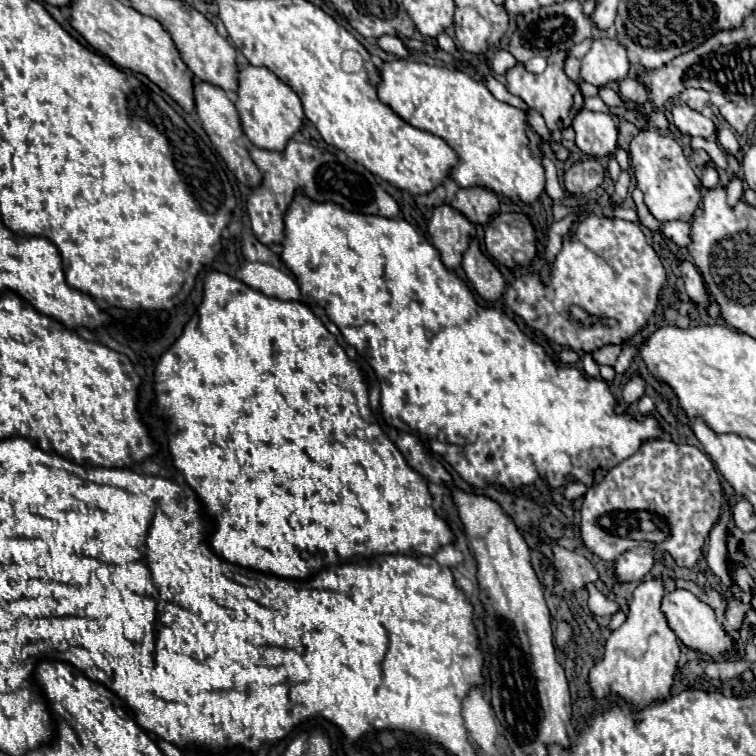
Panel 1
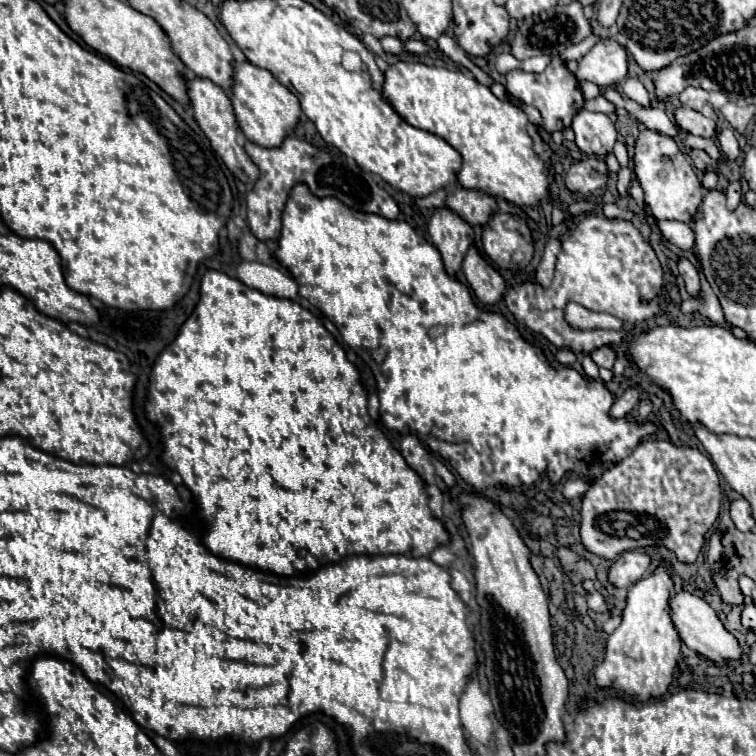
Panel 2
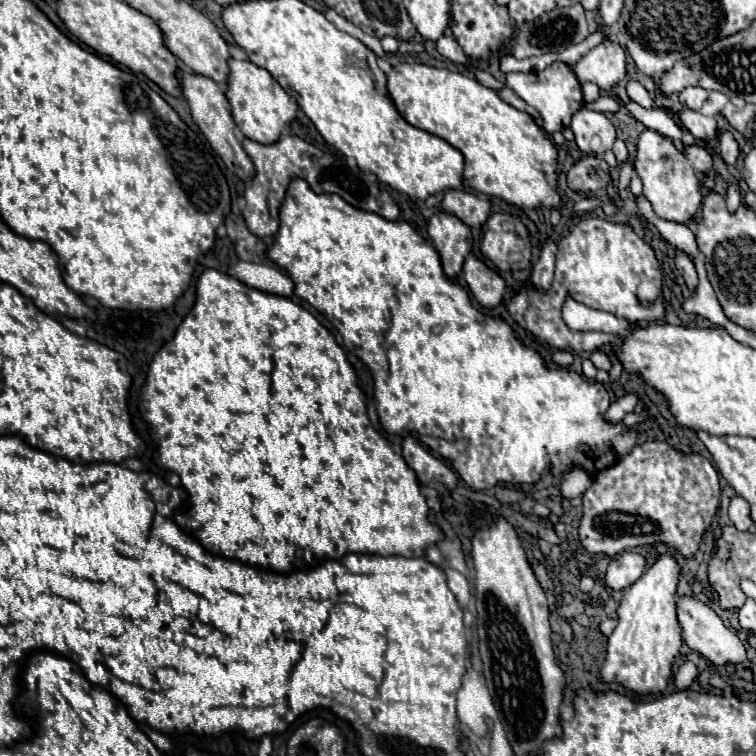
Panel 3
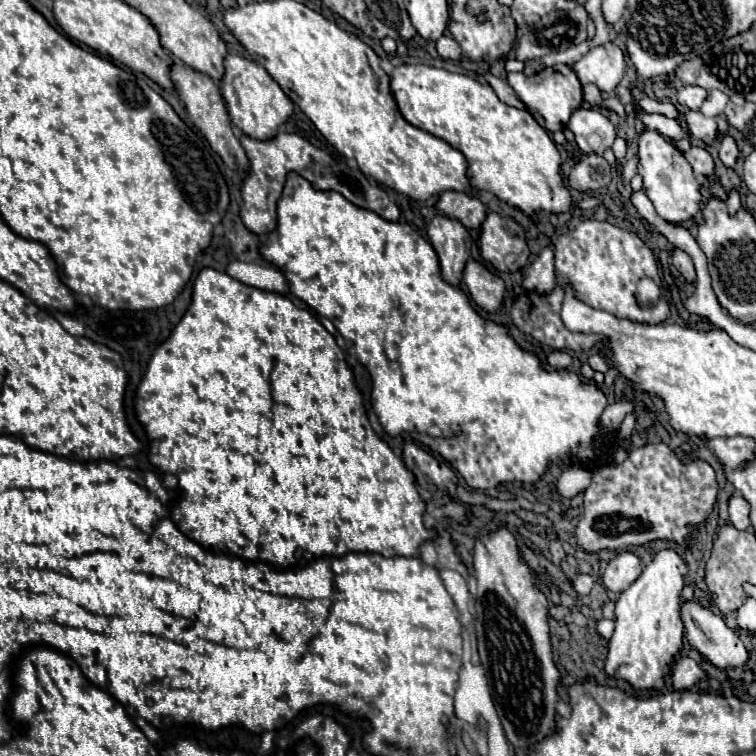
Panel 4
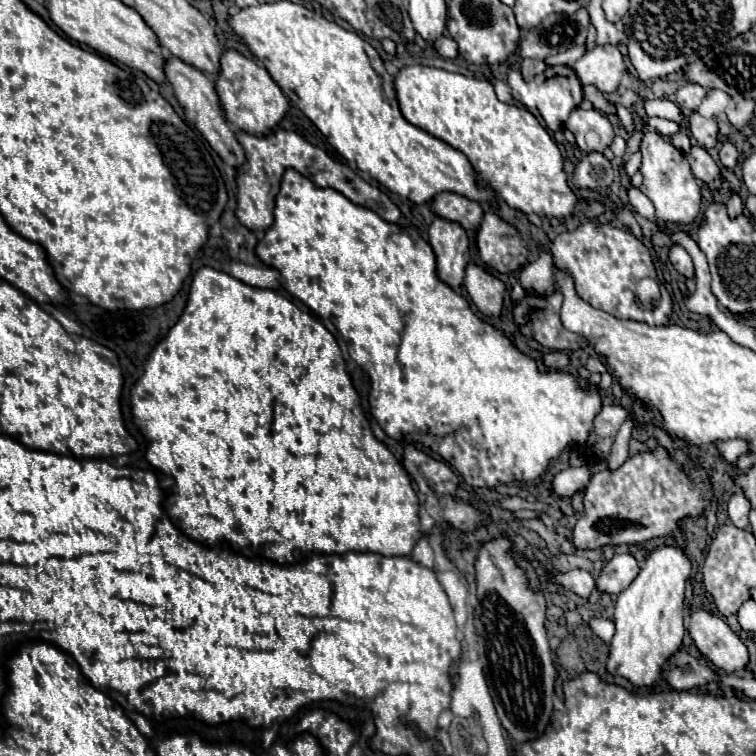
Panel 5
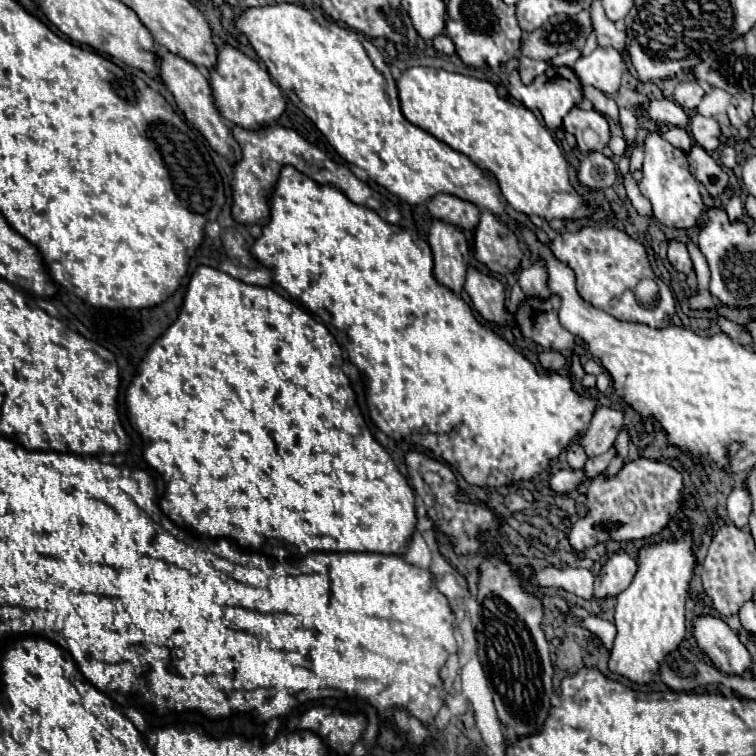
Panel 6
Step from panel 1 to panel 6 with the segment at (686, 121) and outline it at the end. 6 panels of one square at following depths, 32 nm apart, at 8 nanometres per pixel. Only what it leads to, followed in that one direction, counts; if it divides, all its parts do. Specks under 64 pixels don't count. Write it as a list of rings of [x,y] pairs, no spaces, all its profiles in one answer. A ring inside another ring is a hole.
[[[694,114],[690,120],[690,132],[706,152],[712,152],[722,144],[722,132],[718,130],[718,122],[714,118]]]

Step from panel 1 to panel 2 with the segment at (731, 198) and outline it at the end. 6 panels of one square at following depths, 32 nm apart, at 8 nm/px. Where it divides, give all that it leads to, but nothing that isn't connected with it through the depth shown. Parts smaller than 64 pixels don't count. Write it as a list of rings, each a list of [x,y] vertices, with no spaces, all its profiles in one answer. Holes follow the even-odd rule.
[[[730,182],[728,190],[726,190],[726,200],[728,200],[728,208],[730,208],[730,210],[736,210],[736,206],[742,202],[740,182]]]

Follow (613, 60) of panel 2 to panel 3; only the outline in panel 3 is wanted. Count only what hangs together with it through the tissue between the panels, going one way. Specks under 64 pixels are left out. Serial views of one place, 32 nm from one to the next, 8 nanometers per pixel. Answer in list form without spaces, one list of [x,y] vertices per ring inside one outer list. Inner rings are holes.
[[[606,40],[592,48],[574,66],[574,72],[582,84],[594,82],[600,90],[610,92],[626,76],[626,54],[616,42]]]

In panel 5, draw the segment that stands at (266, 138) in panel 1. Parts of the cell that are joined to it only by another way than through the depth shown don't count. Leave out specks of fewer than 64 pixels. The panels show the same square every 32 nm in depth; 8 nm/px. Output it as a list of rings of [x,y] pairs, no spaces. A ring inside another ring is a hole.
[[[226,48],[220,56],[220,72],[216,74],[214,86],[226,120],[250,134],[258,136],[268,134],[272,128],[278,126],[278,122],[284,118],[284,114],[290,108],[286,96],[282,94],[278,84],[270,78],[268,70],[230,48]]]

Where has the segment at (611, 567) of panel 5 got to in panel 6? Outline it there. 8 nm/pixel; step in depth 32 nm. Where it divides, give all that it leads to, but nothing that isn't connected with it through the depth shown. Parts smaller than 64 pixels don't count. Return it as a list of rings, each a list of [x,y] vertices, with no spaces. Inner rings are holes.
[[[628,554],[610,556],[596,576],[594,598],[606,600],[606,598],[618,596],[632,582],[632,576],[636,574],[636,568],[638,568],[636,560],[630,558]]]

